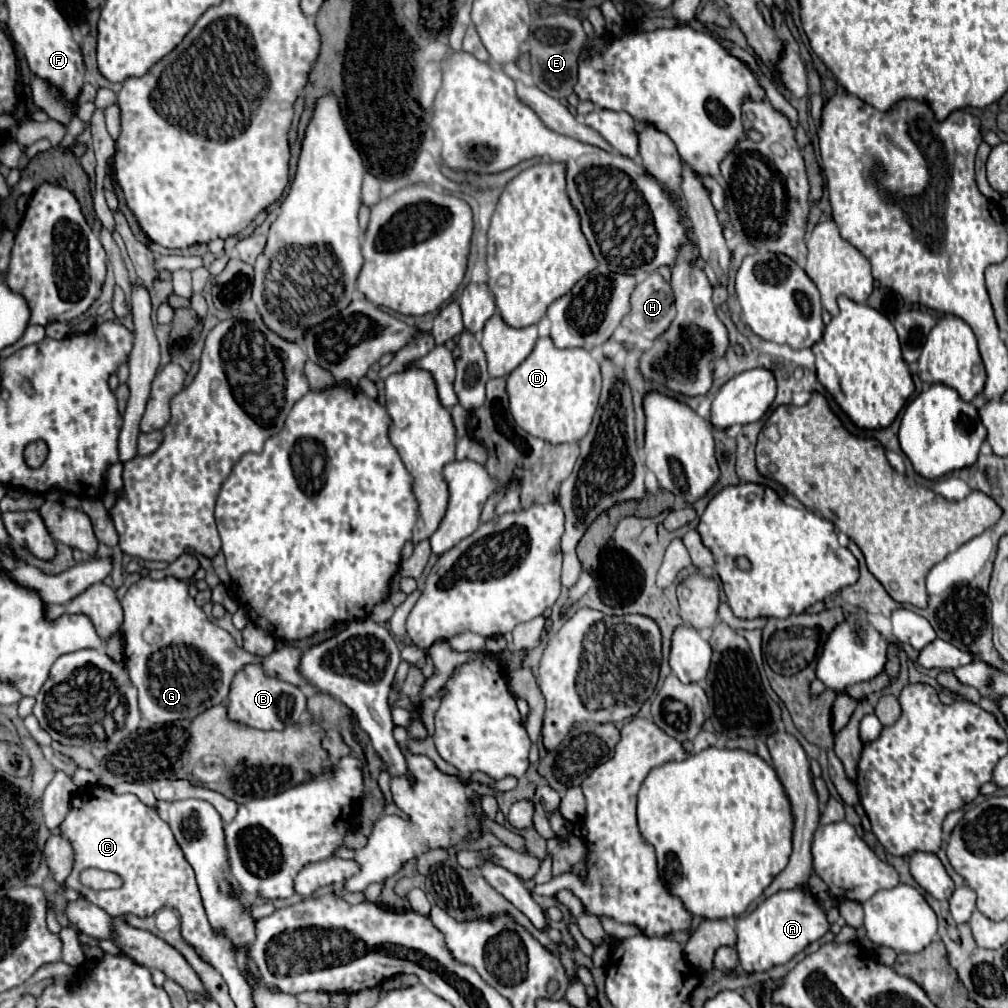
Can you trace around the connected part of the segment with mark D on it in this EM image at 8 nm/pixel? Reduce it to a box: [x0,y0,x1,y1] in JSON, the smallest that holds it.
[507,337,601,443]

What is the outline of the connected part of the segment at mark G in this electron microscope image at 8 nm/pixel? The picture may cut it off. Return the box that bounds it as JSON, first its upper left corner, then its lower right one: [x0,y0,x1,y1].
[121,577,313,723]

